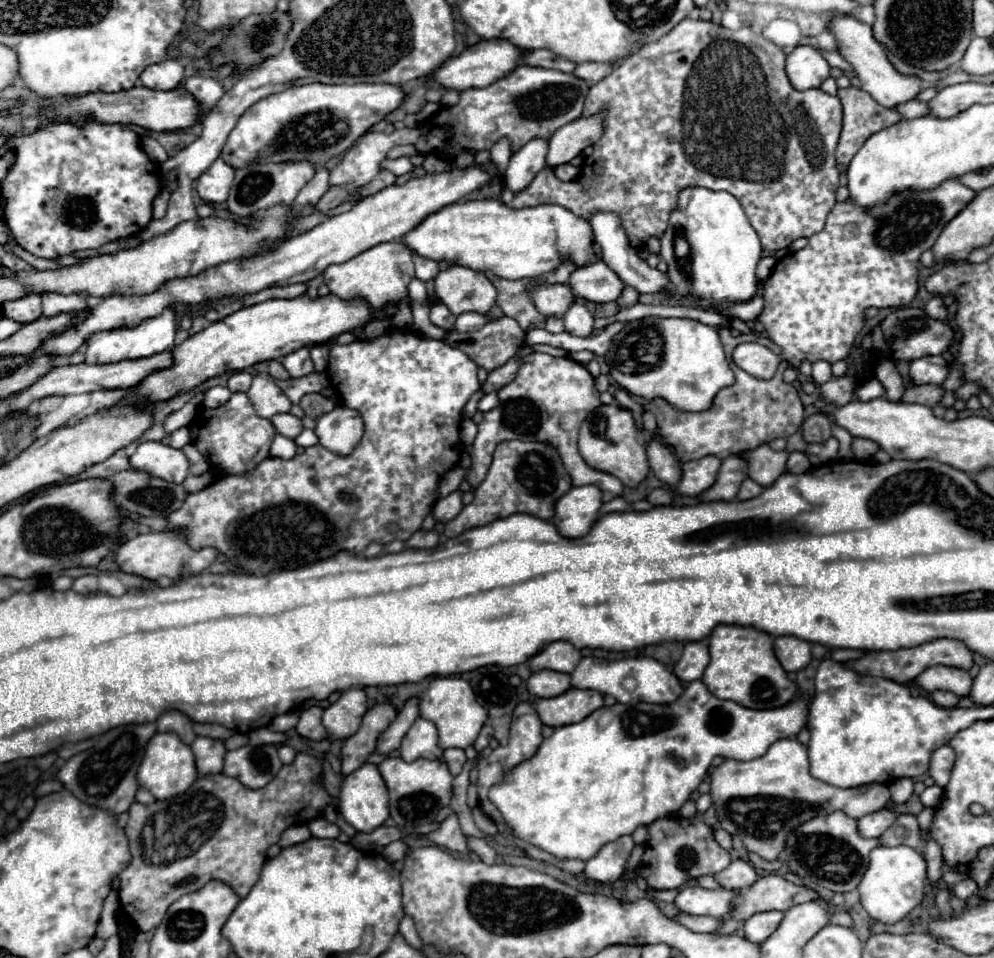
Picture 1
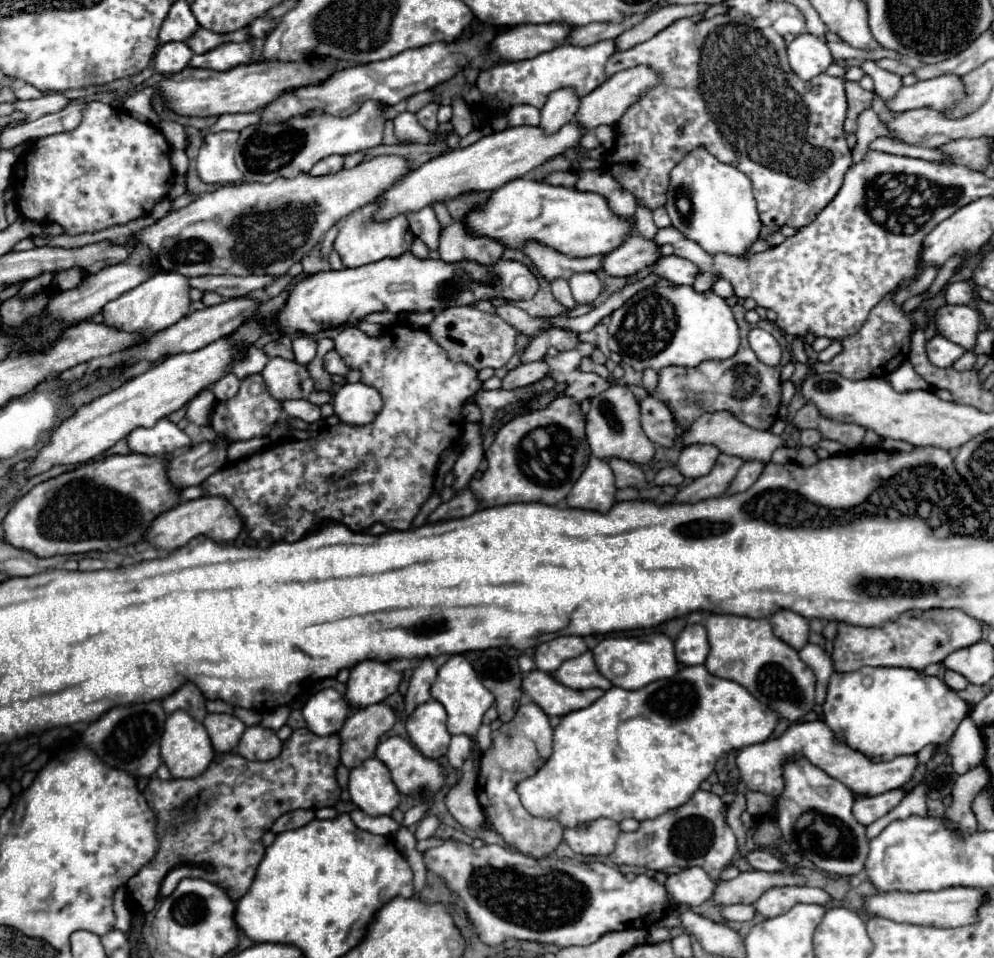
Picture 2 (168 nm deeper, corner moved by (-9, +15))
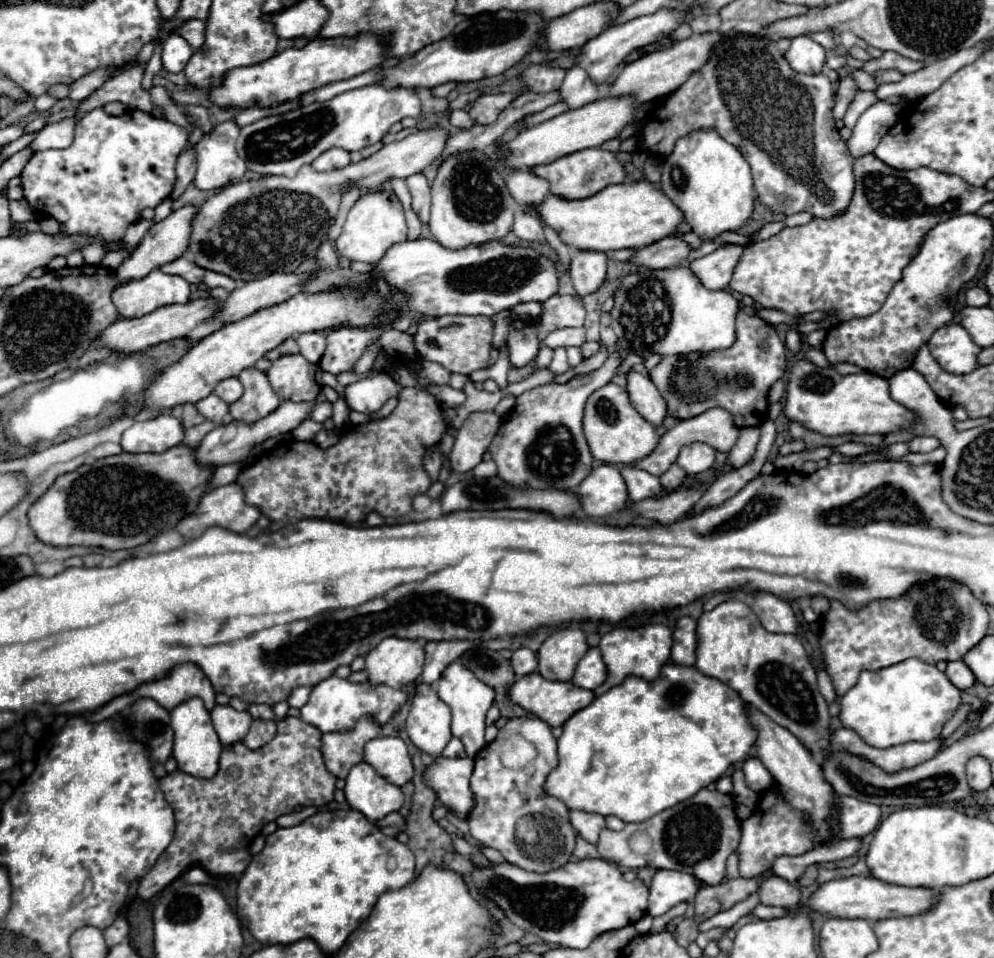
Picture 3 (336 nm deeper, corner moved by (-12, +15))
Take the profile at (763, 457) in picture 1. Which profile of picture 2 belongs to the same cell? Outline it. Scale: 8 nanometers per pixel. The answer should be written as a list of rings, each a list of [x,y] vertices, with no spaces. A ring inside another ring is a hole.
[[[704,413],[696,423],[694,429],[688,429],[684,433],[684,443],[692,445],[692,443],[710,443],[716,445],[722,453],[726,455],[736,455],[744,461],[762,461],[762,463],[770,463],[772,453],[784,445],[780,435],[774,435],[770,431],[758,431],[758,429],[750,429],[748,425],[742,425],[736,417],[730,417],[730,413]]]

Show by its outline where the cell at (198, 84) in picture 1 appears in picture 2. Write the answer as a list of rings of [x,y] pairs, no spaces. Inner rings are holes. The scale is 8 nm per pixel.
[[[224,43],[214,51],[208,51],[204,55],[194,55],[190,67],[230,71],[242,65],[244,61],[250,61],[250,57],[252,57],[252,47],[248,43]]]

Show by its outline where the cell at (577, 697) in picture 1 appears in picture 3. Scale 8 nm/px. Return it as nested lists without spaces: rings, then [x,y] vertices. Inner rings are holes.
[[[529,673],[519,677],[511,689],[509,689],[509,699],[513,703],[517,703],[519,707],[523,707],[525,711],[529,711],[531,715],[535,715],[537,719],[545,721],[549,727],[561,727],[573,713],[577,713],[579,709],[583,709],[585,705],[589,705],[595,695],[593,691],[581,689],[573,683],[561,683],[561,681],[547,681],[543,679],[539,673]]]

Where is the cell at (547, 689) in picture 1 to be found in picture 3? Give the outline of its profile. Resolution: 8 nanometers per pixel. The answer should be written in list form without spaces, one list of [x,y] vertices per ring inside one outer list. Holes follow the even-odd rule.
[[[591,647],[585,653],[585,657],[579,661],[575,675],[573,675],[573,683],[583,689],[595,689],[603,685],[605,679],[607,679],[607,667],[603,663],[601,651],[599,647]]]

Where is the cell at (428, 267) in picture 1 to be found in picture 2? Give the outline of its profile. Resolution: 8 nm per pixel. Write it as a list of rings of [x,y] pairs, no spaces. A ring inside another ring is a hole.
[[[426,207],[418,213],[408,213],[406,215],[410,221],[412,233],[422,239],[430,251],[438,251],[438,241],[440,241],[440,223],[434,215],[432,207]]]

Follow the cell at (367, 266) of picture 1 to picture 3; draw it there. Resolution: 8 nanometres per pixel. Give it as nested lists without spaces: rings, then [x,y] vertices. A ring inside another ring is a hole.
[[[377,189],[361,195],[351,207],[343,231],[337,239],[337,251],[351,261],[377,263],[391,245],[401,243],[405,239],[407,239],[407,223],[405,223],[401,201],[395,197],[393,191]]]

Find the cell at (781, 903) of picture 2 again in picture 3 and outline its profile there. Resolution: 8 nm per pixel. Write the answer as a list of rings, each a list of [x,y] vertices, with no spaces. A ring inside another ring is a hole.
[[[771,875],[771,877],[767,877],[765,883],[761,885],[761,889],[759,889],[759,899],[761,899],[763,905],[789,907],[789,909],[793,909],[793,907],[799,905],[801,893],[799,893],[799,889],[797,889],[793,883],[785,881],[785,879],[777,877],[777,875]]]

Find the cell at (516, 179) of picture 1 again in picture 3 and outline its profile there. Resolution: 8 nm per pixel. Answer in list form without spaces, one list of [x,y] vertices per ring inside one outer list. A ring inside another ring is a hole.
[[[573,65],[571,69],[567,69],[563,85],[561,85],[561,97],[571,109],[597,101],[599,95],[601,95],[599,87],[591,81],[591,77],[587,75],[583,67]]]

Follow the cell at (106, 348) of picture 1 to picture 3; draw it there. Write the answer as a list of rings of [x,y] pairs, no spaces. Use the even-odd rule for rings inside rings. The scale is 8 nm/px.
[[[151,271],[143,279],[119,283],[113,291],[113,303],[121,317],[143,317],[171,303],[189,301],[189,283],[183,277]]]

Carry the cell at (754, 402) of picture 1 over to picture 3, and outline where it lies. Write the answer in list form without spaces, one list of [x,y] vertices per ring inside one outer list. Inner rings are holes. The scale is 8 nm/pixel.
[[[739,311],[737,313],[735,343],[731,347],[707,351],[707,353],[699,353],[699,355],[687,355],[687,357],[667,355],[659,361],[659,365],[655,365],[649,371],[649,377],[655,383],[655,387],[659,389],[661,397],[665,399],[667,413],[675,419],[691,419],[691,417],[705,413],[707,409],[721,407],[733,415],[733,421],[737,427],[757,427],[767,417],[767,407],[769,407],[767,391],[777,379],[783,377],[785,363],[787,363],[785,361],[785,345],[779,339],[779,335],[775,333],[773,325],[765,323],[763,319],[759,319],[755,315],[747,315],[747,313]]]

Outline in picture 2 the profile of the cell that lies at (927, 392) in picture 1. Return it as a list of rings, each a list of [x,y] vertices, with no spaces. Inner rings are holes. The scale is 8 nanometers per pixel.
[[[966,351],[966,353],[964,353],[952,367],[954,367],[956,371],[968,371],[968,369],[972,369],[974,361],[976,361],[976,355],[974,355],[972,351]]]

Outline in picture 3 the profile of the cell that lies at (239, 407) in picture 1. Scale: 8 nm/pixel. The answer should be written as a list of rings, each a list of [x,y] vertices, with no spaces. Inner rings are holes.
[[[249,367],[249,369],[241,371],[239,381],[243,383],[245,393],[237,403],[229,405],[233,419],[245,419],[245,417],[261,419],[261,417],[269,415],[271,411],[275,411],[277,405],[281,403],[277,393],[271,389],[267,375],[263,371]]]

